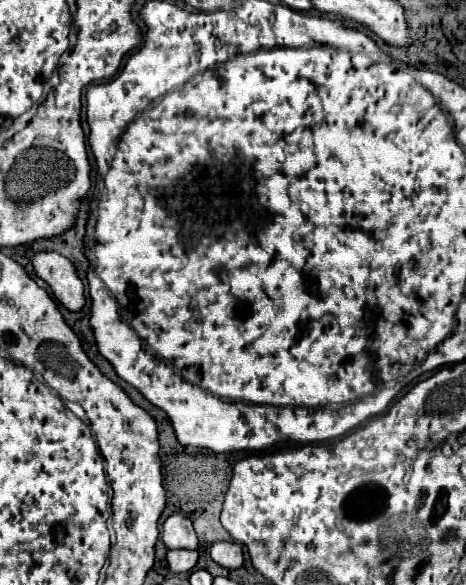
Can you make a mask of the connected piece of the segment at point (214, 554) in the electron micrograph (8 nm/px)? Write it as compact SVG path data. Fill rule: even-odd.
M217 541L209 549L211 559L225 569L239 569L243 565L243 549L233 541Z

